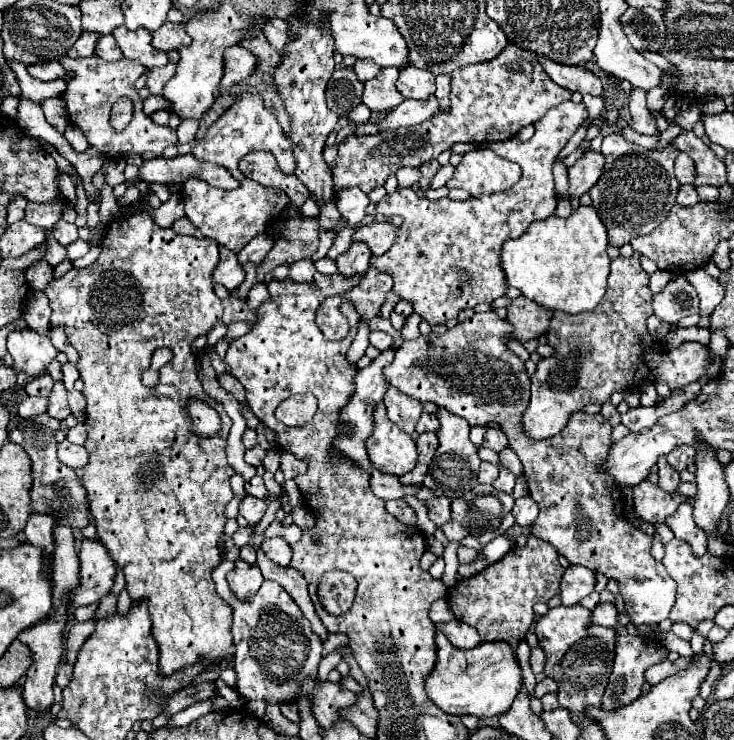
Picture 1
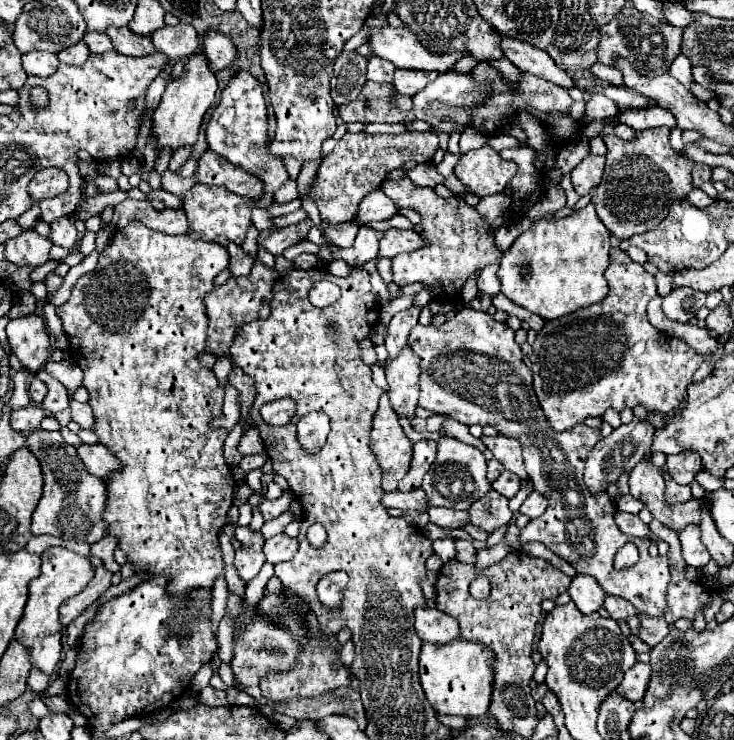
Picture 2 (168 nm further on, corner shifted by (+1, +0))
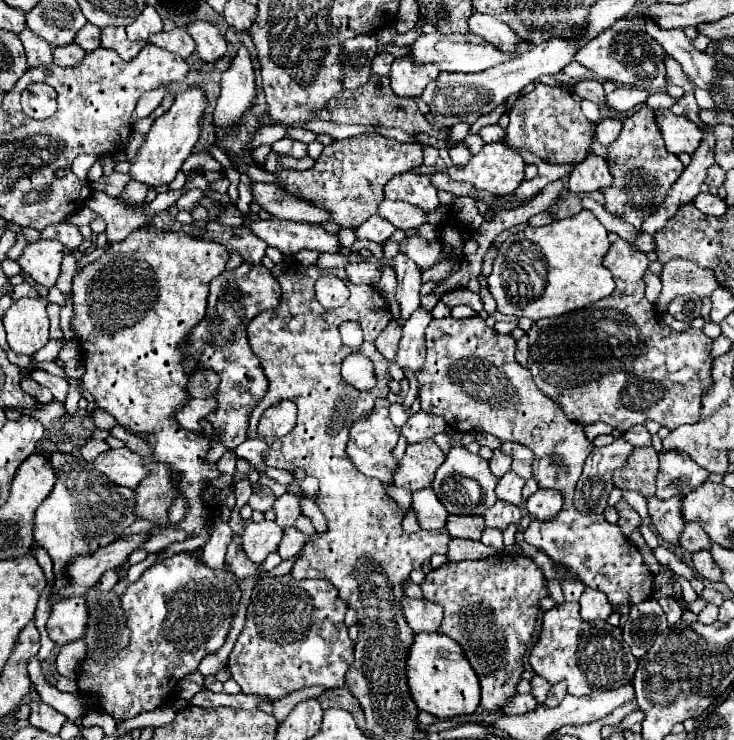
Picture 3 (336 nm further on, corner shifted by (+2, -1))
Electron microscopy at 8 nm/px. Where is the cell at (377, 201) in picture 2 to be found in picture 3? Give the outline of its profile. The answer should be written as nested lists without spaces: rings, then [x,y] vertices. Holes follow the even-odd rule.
[[[383,200],[377,210],[379,216],[389,220],[393,226],[399,230],[409,230],[417,228],[425,222],[425,212],[407,204],[407,202],[393,202],[393,200]]]

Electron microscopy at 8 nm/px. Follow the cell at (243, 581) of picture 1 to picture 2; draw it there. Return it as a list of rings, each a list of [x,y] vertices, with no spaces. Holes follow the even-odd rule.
[[[232,505],[228,513],[228,525],[234,525],[235,538],[242,543],[242,547],[236,551],[236,569],[240,577],[248,583],[252,581],[258,573],[260,567],[266,563],[266,557],[262,553],[264,545],[264,535],[260,531],[252,531],[250,527],[240,527],[236,525],[238,521],[238,506]]]

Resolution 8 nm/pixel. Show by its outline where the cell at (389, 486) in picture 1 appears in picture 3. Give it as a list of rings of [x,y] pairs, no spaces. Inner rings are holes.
[[[431,488],[413,492],[413,510],[415,510],[419,526],[423,530],[443,530],[445,528],[447,510],[437,500],[437,496],[433,494]]]

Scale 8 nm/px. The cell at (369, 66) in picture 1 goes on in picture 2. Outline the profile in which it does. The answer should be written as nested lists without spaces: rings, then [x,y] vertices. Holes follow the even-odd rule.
[[[370,57],[368,61],[368,79],[378,81],[378,83],[392,83],[392,73],[394,65],[386,59],[380,57]]]

